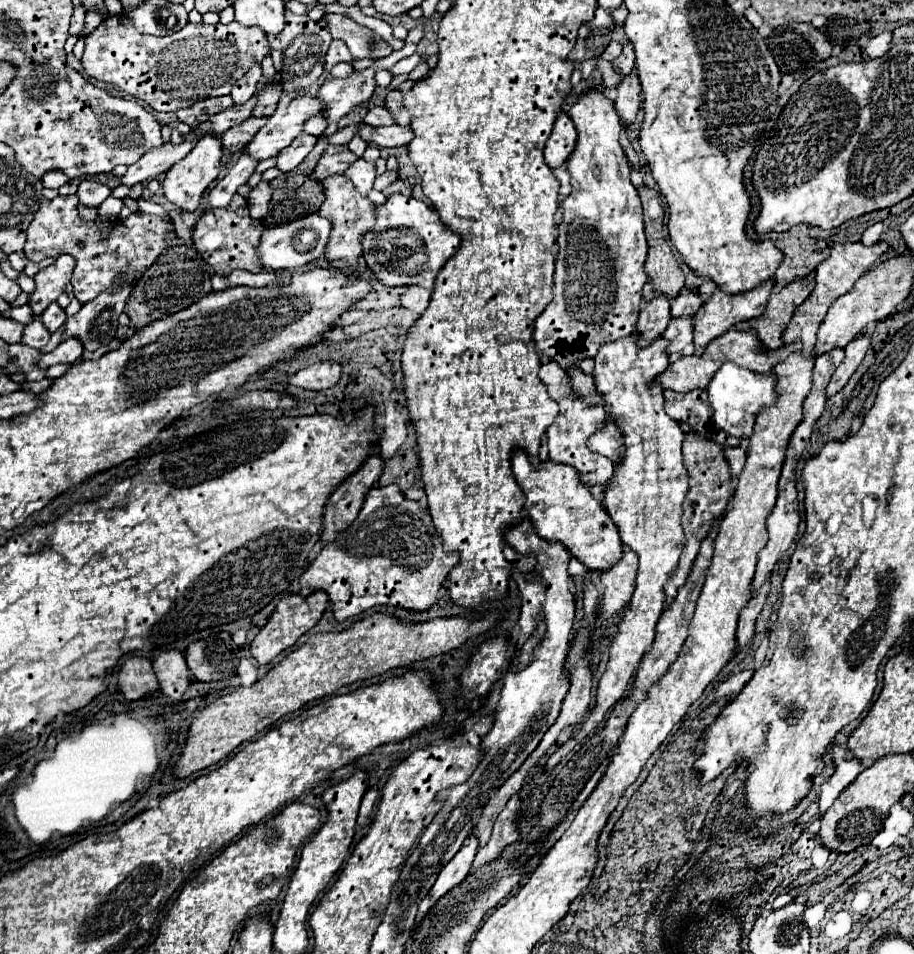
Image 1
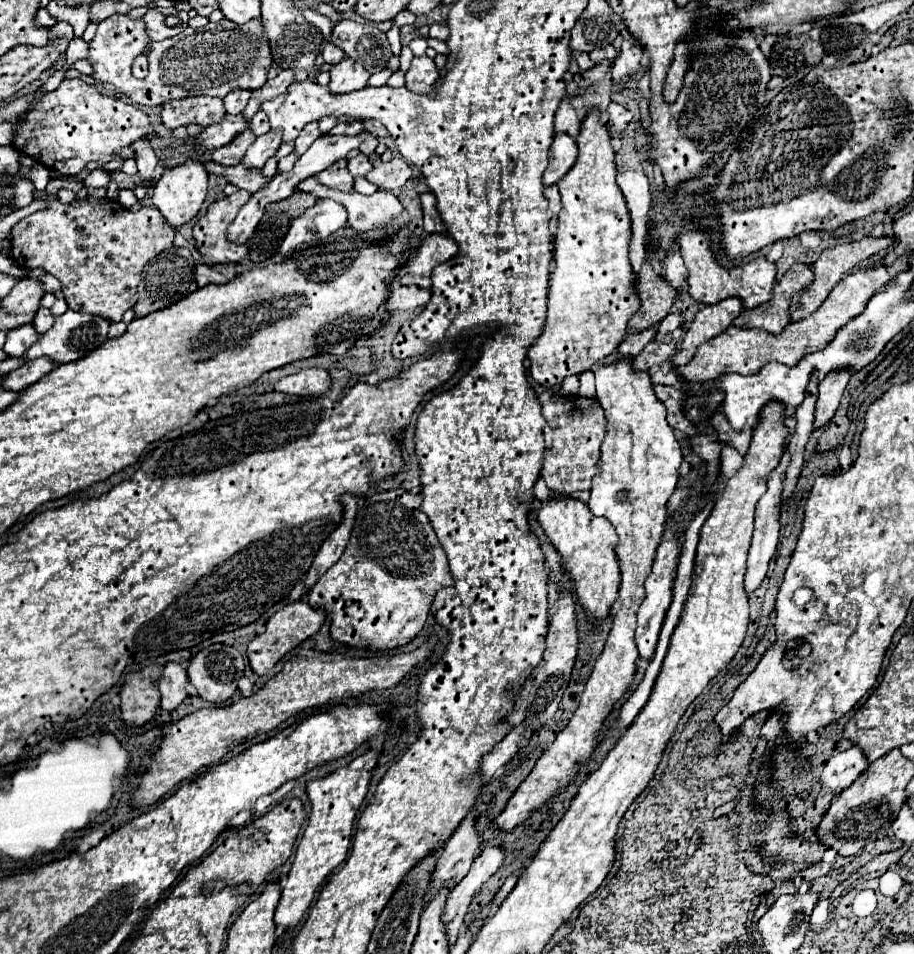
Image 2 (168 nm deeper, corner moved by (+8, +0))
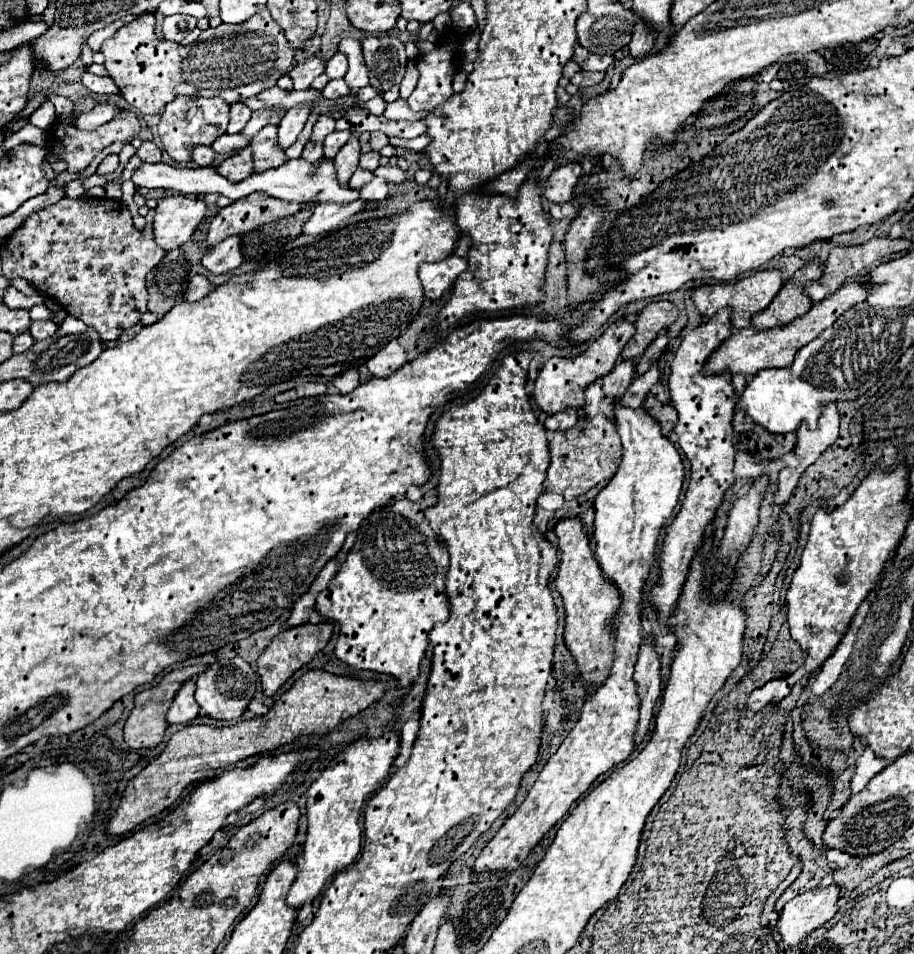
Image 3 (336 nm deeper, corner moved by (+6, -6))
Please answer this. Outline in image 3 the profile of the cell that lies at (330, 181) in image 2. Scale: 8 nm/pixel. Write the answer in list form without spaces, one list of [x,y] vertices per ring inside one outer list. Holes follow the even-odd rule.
[[[353,135],[353,141],[349,141],[333,159],[335,163],[335,175],[341,187],[347,185],[347,181],[351,179],[351,175],[357,169],[357,161],[359,161],[359,135]]]

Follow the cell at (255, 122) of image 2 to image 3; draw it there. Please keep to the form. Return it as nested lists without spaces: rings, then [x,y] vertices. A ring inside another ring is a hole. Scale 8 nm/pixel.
[[[275,125],[263,127],[251,139],[251,149],[253,149],[253,159],[255,159],[257,171],[275,169],[277,165],[283,165],[287,161],[285,153],[281,153],[281,149],[277,149],[277,127]]]

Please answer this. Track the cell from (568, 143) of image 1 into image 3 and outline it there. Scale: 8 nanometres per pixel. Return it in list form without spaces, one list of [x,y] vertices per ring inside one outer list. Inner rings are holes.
[[[567,163],[567,165],[559,165],[547,179],[545,183],[545,197],[553,203],[565,203],[571,201],[573,197],[573,187],[577,183],[577,179],[581,177],[581,165],[575,163]]]

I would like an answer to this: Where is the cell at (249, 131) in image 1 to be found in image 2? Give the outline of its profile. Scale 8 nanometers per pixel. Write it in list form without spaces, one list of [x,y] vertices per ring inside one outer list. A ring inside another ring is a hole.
[[[249,129],[249,131],[243,131],[243,133],[237,135],[229,145],[213,151],[211,157],[213,157],[213,161],[219,163],[219,165],[237,165],[237,163],[243,159],[247,147],[249,147],[255,139],[257,139],[257,137],[253,135],[251,129]]]

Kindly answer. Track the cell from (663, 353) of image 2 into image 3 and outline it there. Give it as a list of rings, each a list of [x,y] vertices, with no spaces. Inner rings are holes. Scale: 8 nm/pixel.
[[[653,363],[647,373],[635,377],[631,381],[631,385],[627,387],[627,391],[623,395],[623,401],[627,401],[627,407],[641,407],[645,397],[647,397],[647,393],[653,389],[653,385],[657,381],[659,381],[659,365]]]

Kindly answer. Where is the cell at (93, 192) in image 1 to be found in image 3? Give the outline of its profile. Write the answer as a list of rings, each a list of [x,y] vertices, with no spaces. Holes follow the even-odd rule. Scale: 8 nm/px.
[[[107,155],[101,165],[97,167],[97,175],[109,175],[119,167],[119,157],[117,155]]]

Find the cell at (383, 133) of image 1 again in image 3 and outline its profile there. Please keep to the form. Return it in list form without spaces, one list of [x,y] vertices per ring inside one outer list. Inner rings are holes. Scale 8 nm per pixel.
[[[231,235],[227,237],[223,243],[219,243],[217,247],[209,249],[203,257],[203,265],[219,275],[219,273],[227,273],[235,267],[239,267],[243,263],[243,255],[241,255],[241,239],[243,235]]]

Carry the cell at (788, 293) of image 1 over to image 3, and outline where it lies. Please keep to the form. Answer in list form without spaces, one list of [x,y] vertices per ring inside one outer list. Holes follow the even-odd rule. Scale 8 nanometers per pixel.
[[[811,263],[801,267],[777,293],[777,297],[771,301],[771,305],[757,315],[751,317],[753,329],[773,329],[783,327],[789,321],[795,321],[805,311],[811,309],[809,297],[805,297],[805,285],[809,281],[819,279],[823,273],[823,267],[819,263]]]

